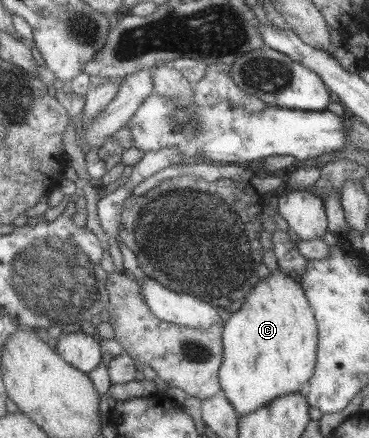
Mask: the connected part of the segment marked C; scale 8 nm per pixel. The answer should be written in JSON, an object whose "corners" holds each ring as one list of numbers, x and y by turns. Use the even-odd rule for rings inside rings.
{"corners":[[279,268,259,280,240,302,241,307,223,321,222,362,217,372,221,392,232,405,237,417,254,412,277,396,304,391,315,369,317,347,316,321,301,284]]}

